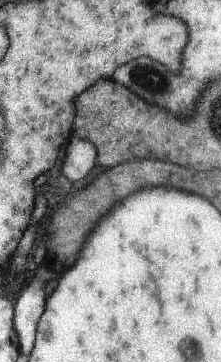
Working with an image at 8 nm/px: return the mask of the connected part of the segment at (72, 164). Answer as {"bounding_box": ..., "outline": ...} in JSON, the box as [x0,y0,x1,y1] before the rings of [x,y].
{"bounding_box":[62,139,96,181],"outline":[[[70,139],[66,158],[62,161],[62,177],[69,181],[82,180],[96,164],[96,147],[86,139]]]}

